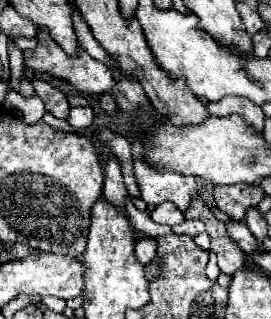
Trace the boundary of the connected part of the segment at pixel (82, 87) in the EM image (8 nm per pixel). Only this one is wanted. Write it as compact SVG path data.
M40 29L36 39L38 39L36 51L24 51L24 65L26 67L30 67L30 69L34 69L38 73L48 73L48 75L52 75L56 79L62 79L70 87L74 87L76 91L82 91L82 93L88 93L88 95L94 95L94 93L100 95L100 93L110 91L114 87L116 81L114 81L110 69L104 63L92 59L84 49L80 49L78 57L70 57L70 55L62 53L62 49L58 49L58 45L54 45L54 41L50 41L46 29Z

